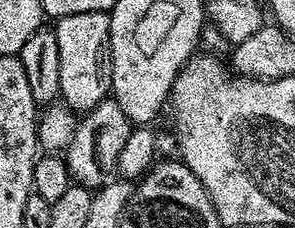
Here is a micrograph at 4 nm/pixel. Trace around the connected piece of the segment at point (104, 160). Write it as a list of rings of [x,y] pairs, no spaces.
[[[115,99],[103,101],[87,110],[77,120],[74,135],[62,153],[73,182],[95,191],[113,180],[118,173],[118,157],[122,155],[122,147],[125,146],[126,139],[130,139],[133,128],[126,111],[118,107]]]

